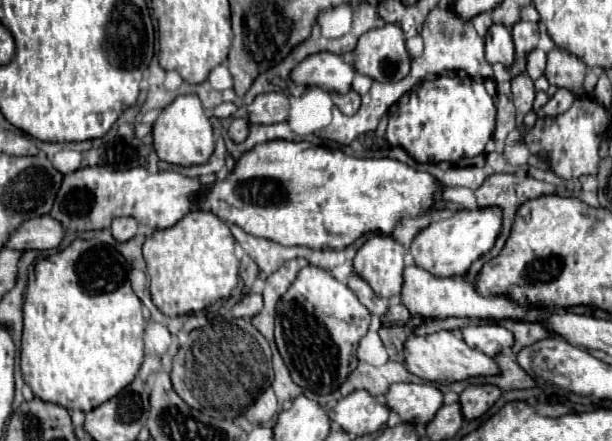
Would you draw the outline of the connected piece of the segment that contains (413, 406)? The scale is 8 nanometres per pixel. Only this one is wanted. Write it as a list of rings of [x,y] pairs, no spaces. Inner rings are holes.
[[[395,383],[387,393],[387,405],[399,413],[401,421],[427,425],[443,405],[443,393],[433,383]]]

